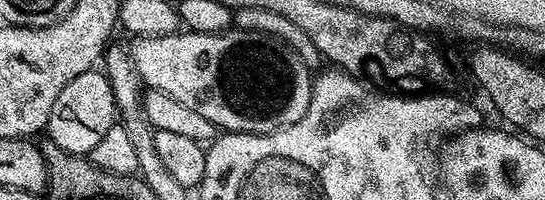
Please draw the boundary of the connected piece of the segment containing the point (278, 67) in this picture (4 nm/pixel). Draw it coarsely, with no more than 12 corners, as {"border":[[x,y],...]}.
{"border":[[235,26],[139,36],[143,85],[215,129],[275,132],[312,68]]}

